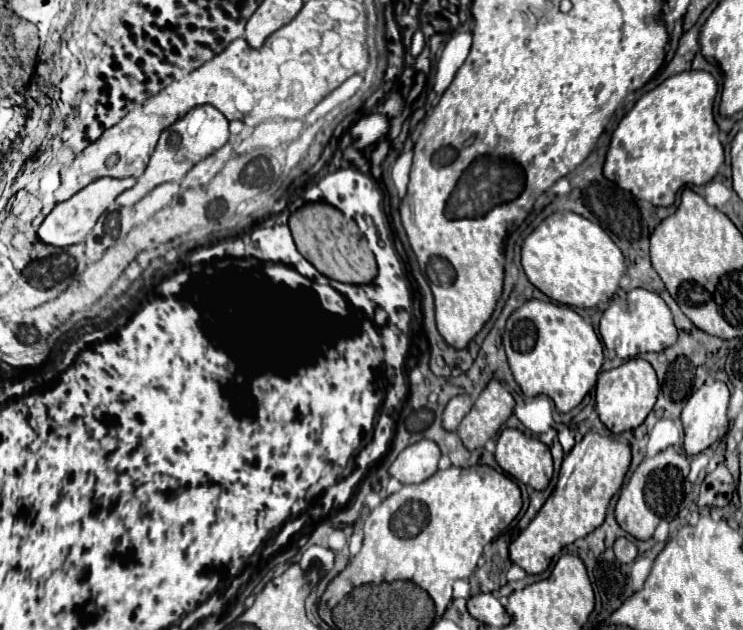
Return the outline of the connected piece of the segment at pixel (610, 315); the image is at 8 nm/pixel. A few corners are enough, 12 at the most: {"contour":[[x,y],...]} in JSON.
{"contour":[[650,290],[612,298],[600,336],[618,358],[660,352],[678,338]]}

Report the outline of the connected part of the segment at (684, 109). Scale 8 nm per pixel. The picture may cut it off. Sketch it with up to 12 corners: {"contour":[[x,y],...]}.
{"contour":[[674,74],[620,120],[604,176],[672,206],[724,162],[716,80]]}

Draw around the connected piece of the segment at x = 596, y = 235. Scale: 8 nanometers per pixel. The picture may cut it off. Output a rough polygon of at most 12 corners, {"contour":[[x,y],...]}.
{"contour":[[554,212],[522,268],[548,298],[594,308],[626,264],[598,224]]}

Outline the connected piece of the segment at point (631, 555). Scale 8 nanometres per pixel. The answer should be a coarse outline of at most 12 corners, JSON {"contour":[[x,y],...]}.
{"contour":[[630,538],[614,542],[614,554],[620,562],[630,564],[638,550]]}

